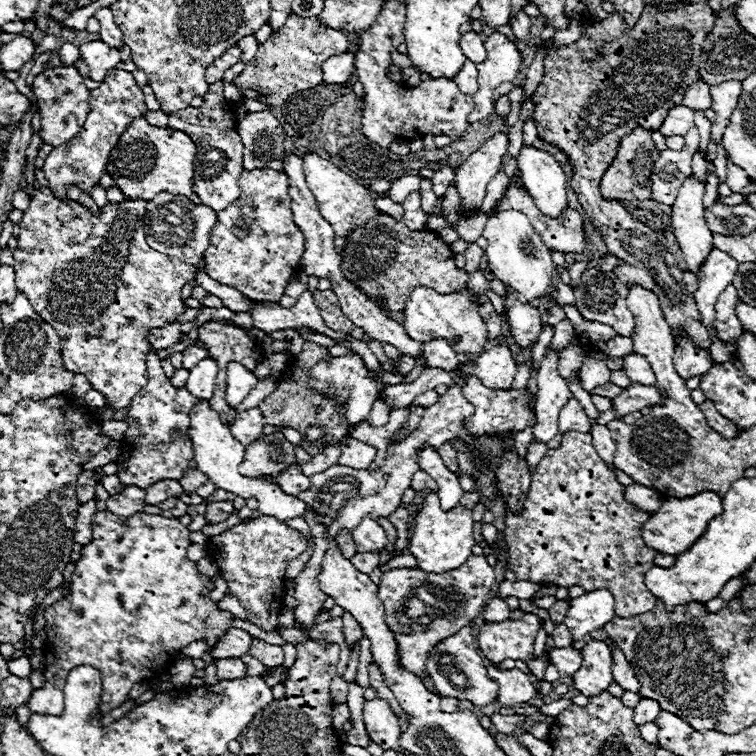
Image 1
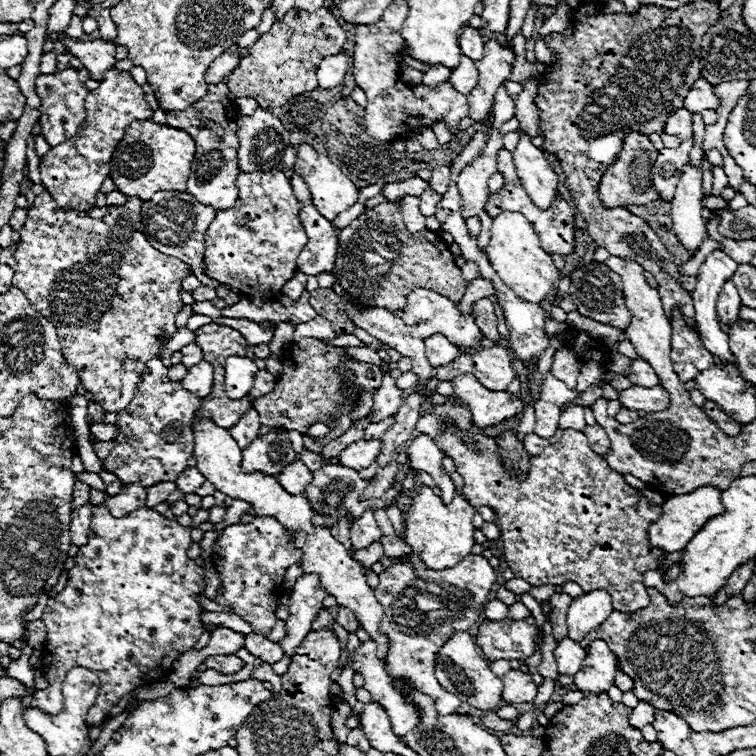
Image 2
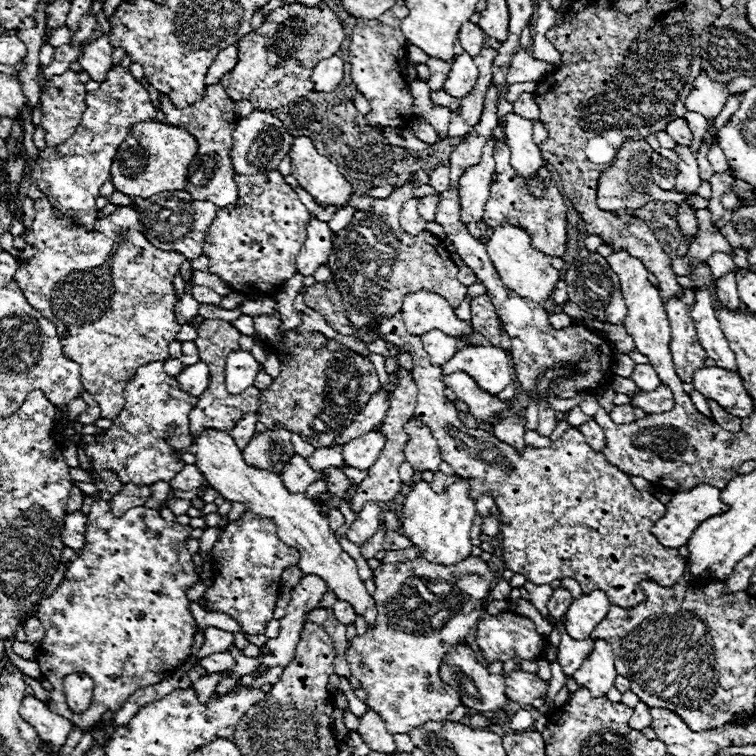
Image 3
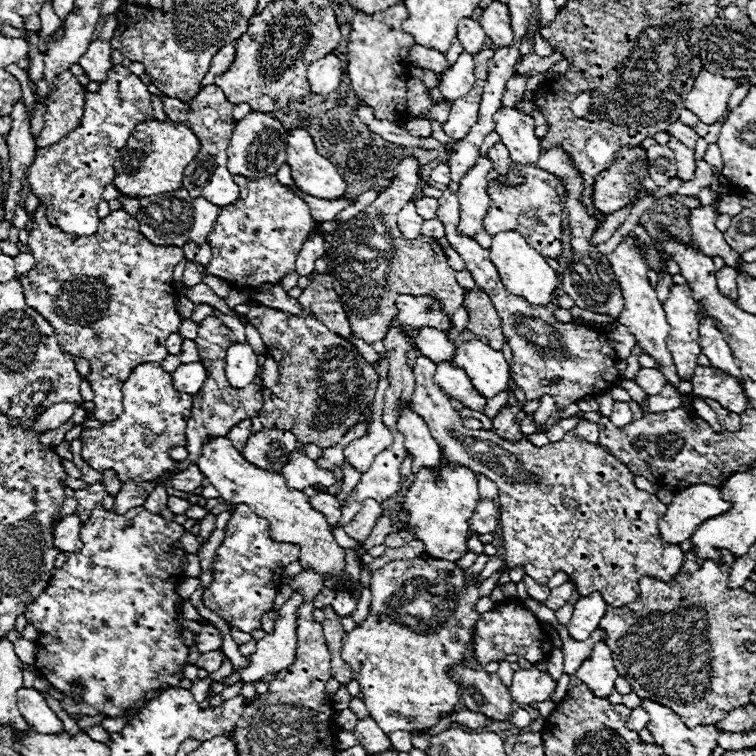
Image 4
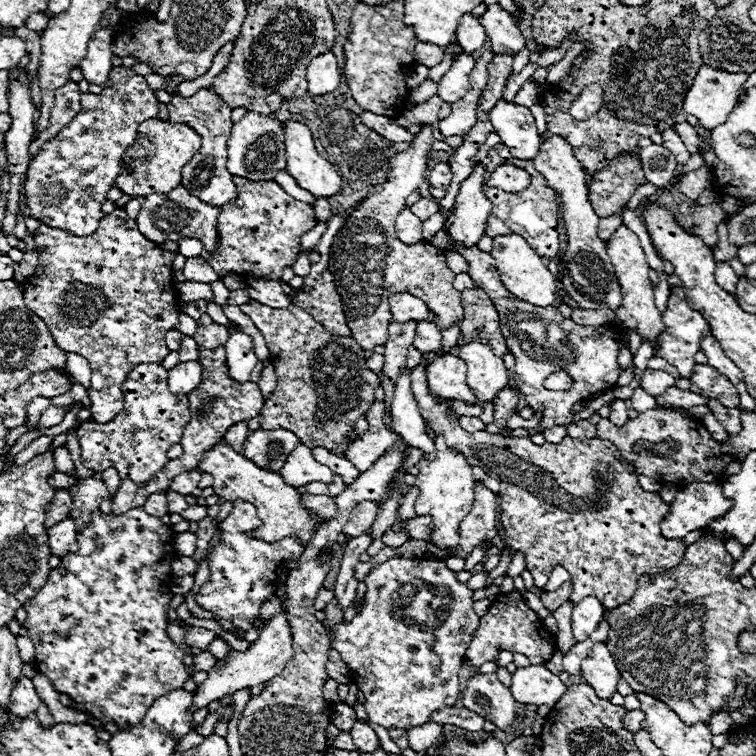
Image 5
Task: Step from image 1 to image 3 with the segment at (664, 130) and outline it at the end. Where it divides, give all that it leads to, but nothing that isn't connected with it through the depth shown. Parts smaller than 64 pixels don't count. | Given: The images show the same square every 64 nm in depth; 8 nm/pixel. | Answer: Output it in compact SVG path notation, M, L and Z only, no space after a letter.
M684 118L672 120L672 122L668 124L666 132L668 132L678 144L682 144L682 146L690 146L690 144L692 144L692 132L690 132L690 128L688 128L688 124L686 124Z

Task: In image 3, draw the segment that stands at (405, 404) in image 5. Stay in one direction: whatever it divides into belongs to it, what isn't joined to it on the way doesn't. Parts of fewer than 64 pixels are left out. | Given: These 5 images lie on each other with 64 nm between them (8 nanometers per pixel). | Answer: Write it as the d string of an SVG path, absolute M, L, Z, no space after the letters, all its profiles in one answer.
M410 420L406 424L406 432L410 436L404 454L406 454L406 462L414 468L414 470L430 470L432 474L440 472L440 450L438 444L430 432L430 428L426 424L422 424L420 420Z

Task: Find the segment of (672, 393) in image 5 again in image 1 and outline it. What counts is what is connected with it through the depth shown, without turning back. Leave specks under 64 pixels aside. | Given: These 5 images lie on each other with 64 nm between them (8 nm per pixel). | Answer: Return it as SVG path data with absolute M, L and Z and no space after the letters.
M632 384L626 392L612 398L612 406L616 410L618 420L622 420L632 410L642 410L646 406L660 404L660 394L656 388L644 388L642 384Z

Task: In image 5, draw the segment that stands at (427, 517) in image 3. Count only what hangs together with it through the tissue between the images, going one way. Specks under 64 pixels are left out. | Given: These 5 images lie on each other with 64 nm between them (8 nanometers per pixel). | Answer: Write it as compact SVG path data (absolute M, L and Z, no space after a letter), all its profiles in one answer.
M438 436L434 438L436 442L436 460L428 462L426 458L422 458L416 468L418 468L418 476L414 486L420 490L420 496L414 504L416 516L430 516L432 518L432 536L430 536L430 544L444 550L448 556L452 556L452 552L456 552L458 544L460 544L460 534L458 528L464 520L464 516L468 516L468 512L472 510L472 502L474 502L474 486L476 480L472 476L472 468L468 466L466 458L458 452L454 452L450 446L446 446L444 438Z

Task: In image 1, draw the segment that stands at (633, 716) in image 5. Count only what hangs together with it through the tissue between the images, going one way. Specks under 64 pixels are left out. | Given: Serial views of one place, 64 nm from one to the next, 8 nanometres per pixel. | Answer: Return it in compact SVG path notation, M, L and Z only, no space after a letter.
M640 698L640 702L634 708L634 722L636 724L646 724L646 722L654 722L656 716L660 714L660 704L656 704L656 700L652 698Z

